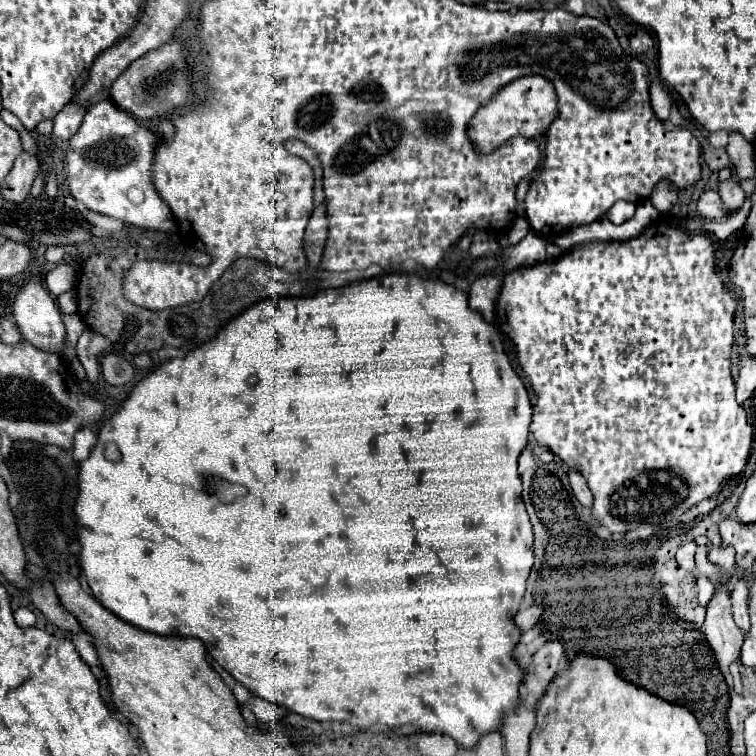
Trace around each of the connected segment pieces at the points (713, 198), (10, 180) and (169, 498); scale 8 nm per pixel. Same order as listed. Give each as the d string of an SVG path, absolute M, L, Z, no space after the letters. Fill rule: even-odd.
M705 190L697 200L697 214L701 218L723 218L727 212L723 210L721 198L715 190Z
M23 150L23 154L17 156L9 176L3 182L3 196L5 200L11 200L15 204L23 202L23 198L29 194L33 180L39 172L39 158L35 154L29 154Z
M383 274L381 278L347 284L345 290L347 292L341 294L339 290L323 290L315 296L303 298L261 300L259 304L247 308L243 314L231 320L217 334L217 338L197 346L183 358L167 360L133 388L121 410L109 420L105 420L105 424L101 426L97 446L91 450L91 456L79 464L79 498L75 504L75 514L81 524L77 532L81 540L79 564L87 576L93 596L101 602L103 608L107 608L127 624L133 624L153 634L199 638L207 646L209 654L237 682L241 682L259 698L265 698L281 708L287 708L289 712L295 712L315 722L343 722L363 730L371 728L371 724L385 724L389 728L401 728L405 724L411 724L415 728L415 734L443 734L451 736L459 748L473 748L481 740L481 736L489 732L499 732L505 714L519 706L519 688L525 678L525 670L519 666L511 652L517 648L521 638L521 630L513 624L513 616L519 610L525 594L525 582L533 568L533 528L521 498L521 478L517 474L517 458L527 444L529 424L533 416L529 394L519 374L513 370L497 330L487 324L475 310L469 308L465 292L443 284L441 280L421 280L413 274ZM107 442L113 442L119 448L119 462L111 462L103 456Z

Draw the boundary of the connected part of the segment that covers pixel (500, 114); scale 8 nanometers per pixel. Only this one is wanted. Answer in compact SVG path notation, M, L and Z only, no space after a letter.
M523 76L503 86L491 102L481 106L469 122L469 138L479 146L481 154L491 154L509 138L521 134L525 138L543 136L549 124L557 118L557 96L553 84L543 76Z

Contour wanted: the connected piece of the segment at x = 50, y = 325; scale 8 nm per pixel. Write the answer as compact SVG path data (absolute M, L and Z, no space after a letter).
M35 274L15 296L13 302L13 316L15 316L15 324L21 330L23 340L31 342L35 348L39 350L49 350L55 354L63 354L67 348L67 330L61 318L61 312L57 308L57 302L51 298L51 294L41 286L39 282L39 274Z

